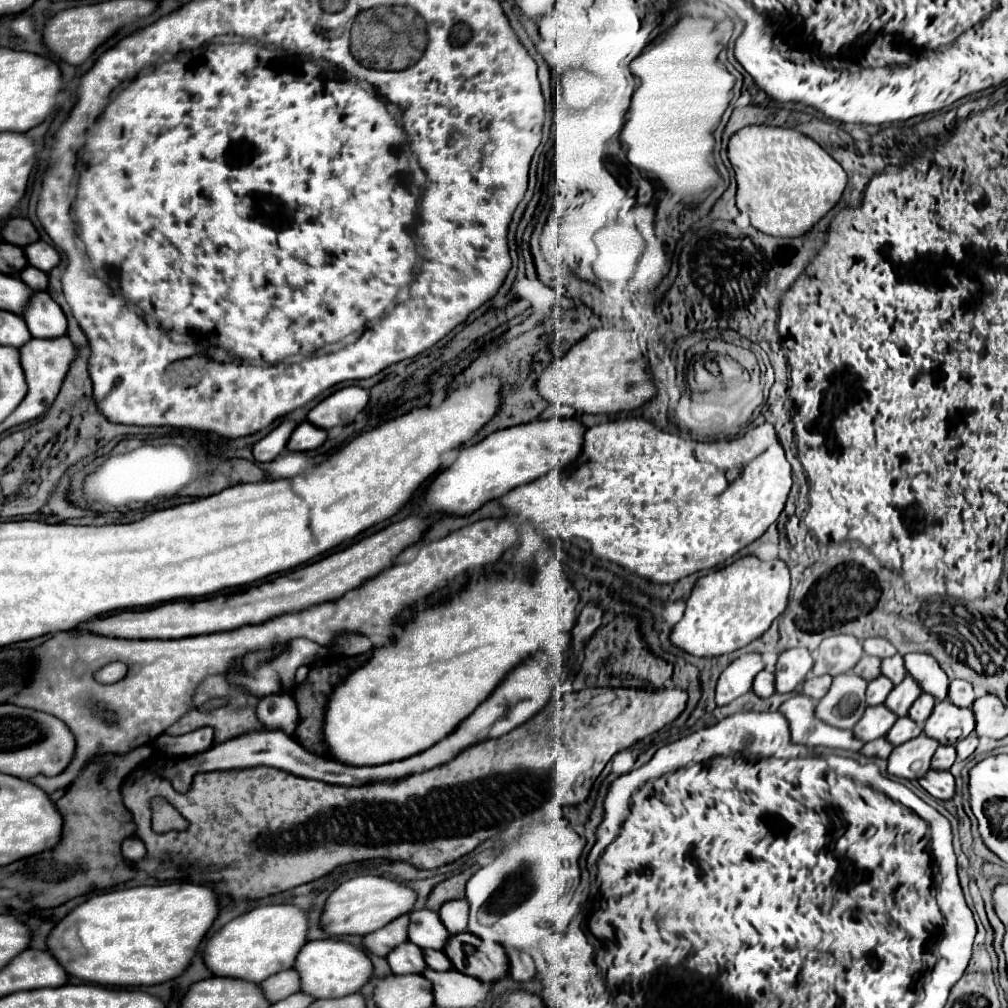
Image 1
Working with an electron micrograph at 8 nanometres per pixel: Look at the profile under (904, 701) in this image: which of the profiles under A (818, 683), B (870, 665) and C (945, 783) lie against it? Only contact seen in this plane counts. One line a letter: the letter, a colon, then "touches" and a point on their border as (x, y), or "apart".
A: apart
B: apart
C: apart

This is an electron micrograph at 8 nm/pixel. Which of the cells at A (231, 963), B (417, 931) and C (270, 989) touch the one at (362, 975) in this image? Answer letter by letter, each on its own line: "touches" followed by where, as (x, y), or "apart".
A: touches (298, 954)
B: apart
C: touches (298, 976)

